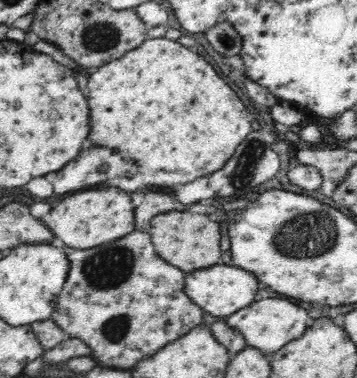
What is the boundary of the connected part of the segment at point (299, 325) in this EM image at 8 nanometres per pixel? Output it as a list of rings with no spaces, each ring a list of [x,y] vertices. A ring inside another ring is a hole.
[[[265,298],[254,301],[250,306],[241,308],[226,318],[228,326],[242,333],[246,339],[246,345],[262,351],[266,356],[303,335],[308,328],[308,322],[312,322],[308,308],[300,304],[292,304],[284,298]]]

